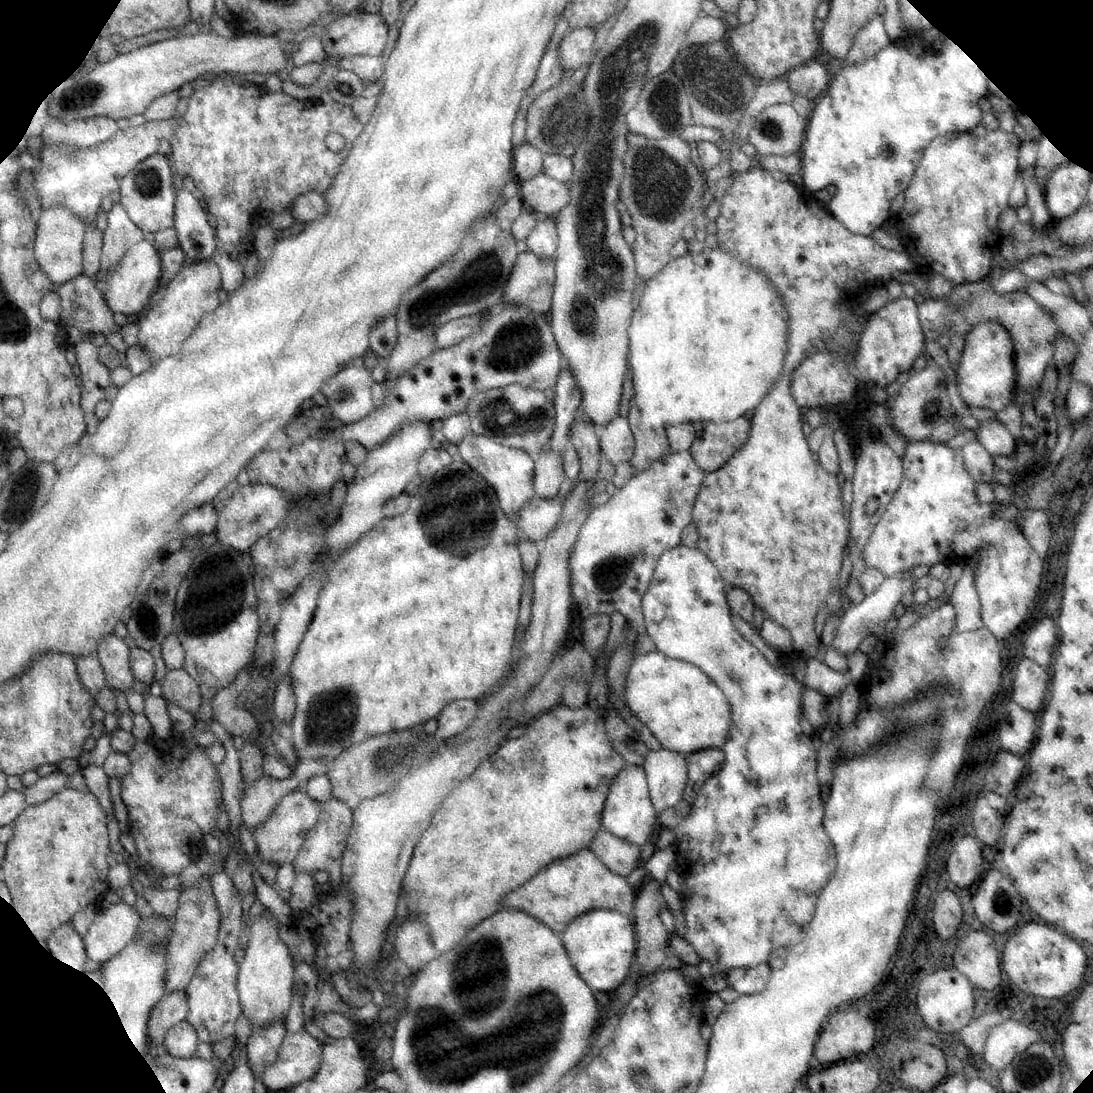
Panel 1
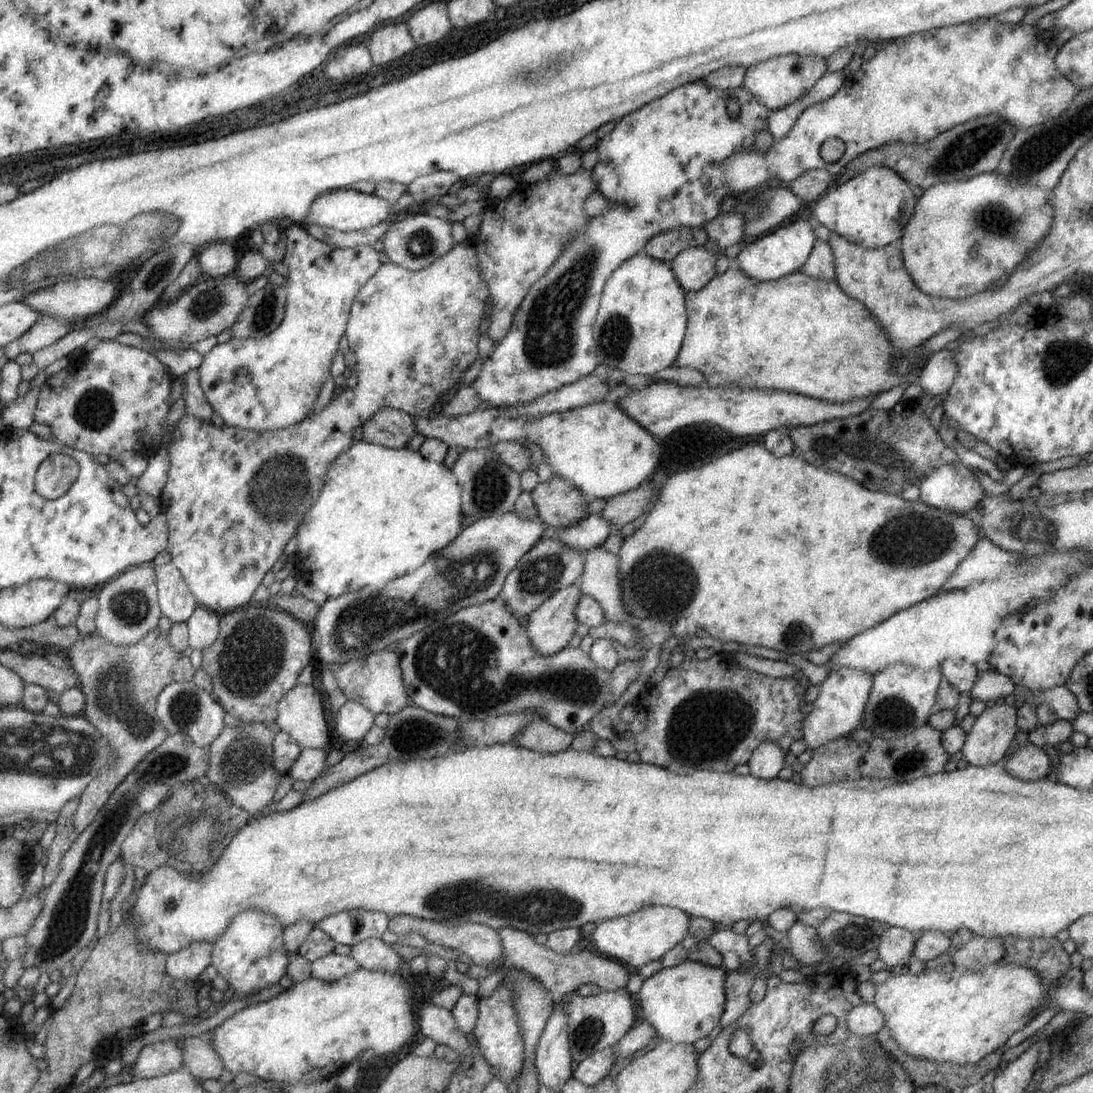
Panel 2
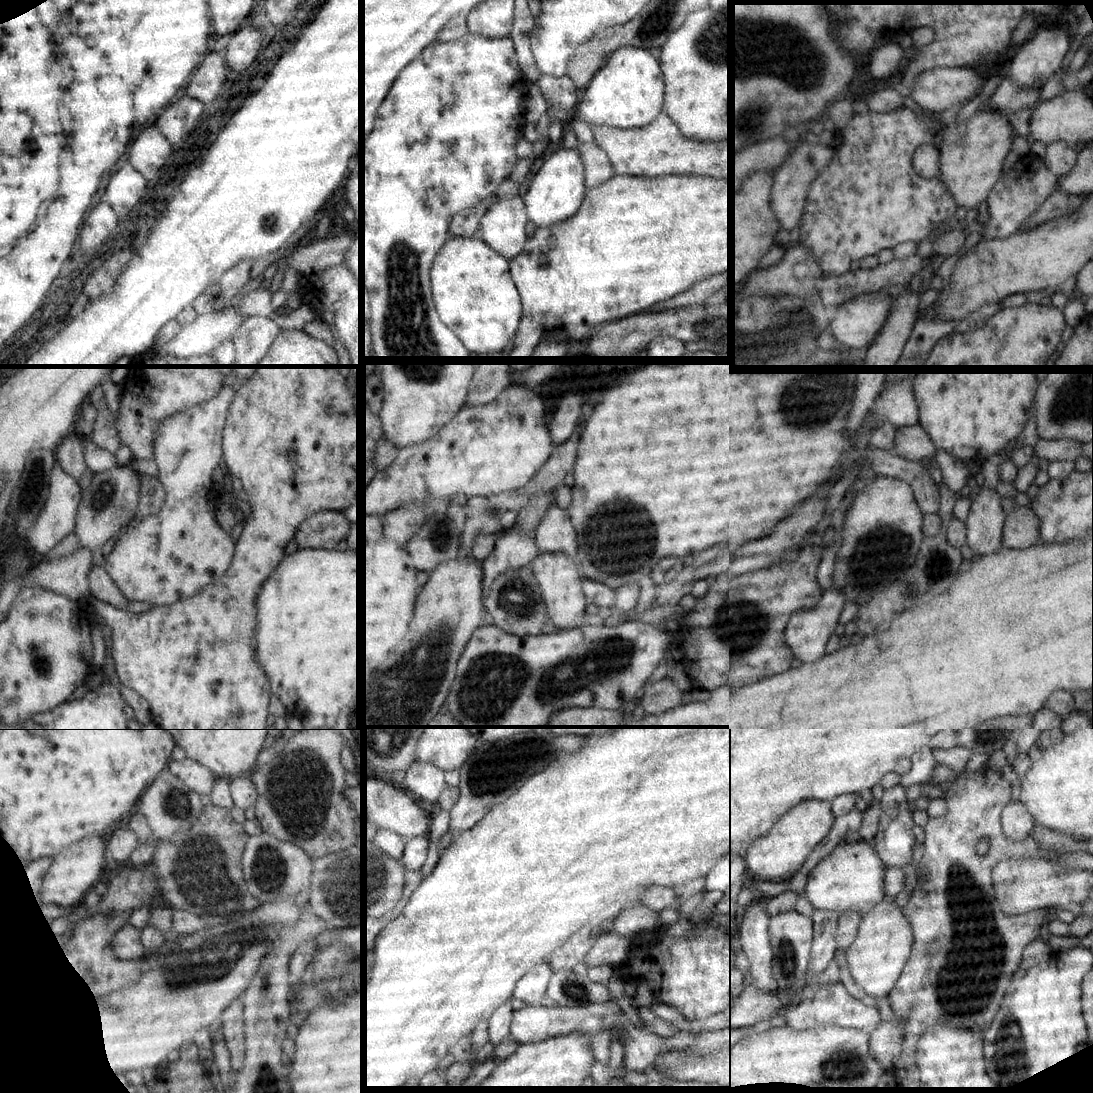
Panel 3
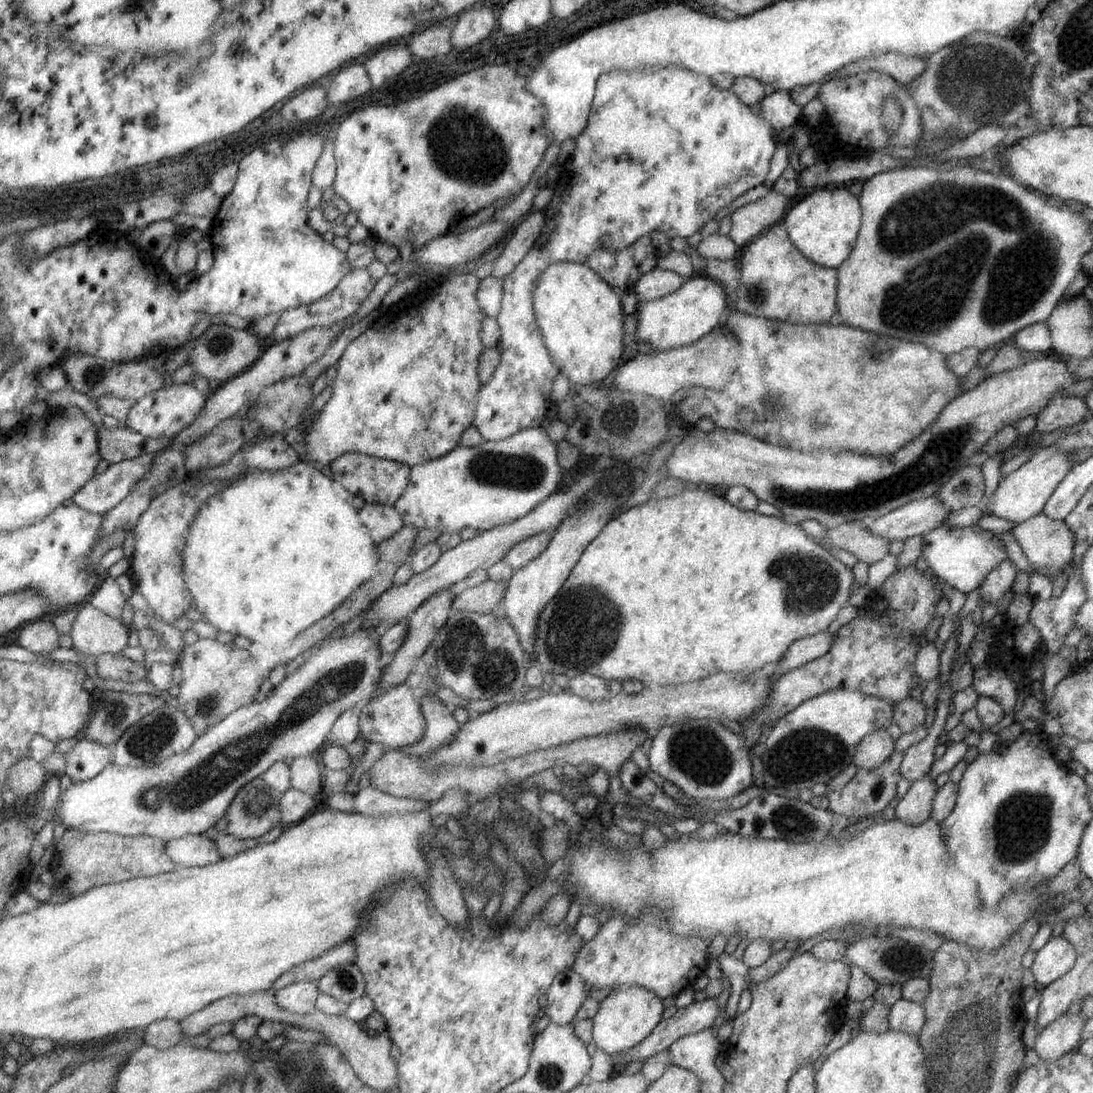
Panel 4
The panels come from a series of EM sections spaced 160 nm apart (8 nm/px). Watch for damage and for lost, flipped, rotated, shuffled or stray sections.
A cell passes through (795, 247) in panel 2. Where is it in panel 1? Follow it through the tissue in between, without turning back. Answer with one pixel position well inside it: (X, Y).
(628, 813)

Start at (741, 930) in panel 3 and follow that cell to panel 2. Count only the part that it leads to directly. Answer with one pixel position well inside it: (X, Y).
(553, 1063)

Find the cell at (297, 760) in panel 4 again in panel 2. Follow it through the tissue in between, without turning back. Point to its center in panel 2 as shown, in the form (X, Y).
(302, 714)

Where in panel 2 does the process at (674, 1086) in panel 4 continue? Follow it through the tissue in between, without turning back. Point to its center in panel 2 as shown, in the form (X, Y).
(658, 1079)

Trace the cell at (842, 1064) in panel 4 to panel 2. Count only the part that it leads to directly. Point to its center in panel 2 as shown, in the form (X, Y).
(956, 1018)

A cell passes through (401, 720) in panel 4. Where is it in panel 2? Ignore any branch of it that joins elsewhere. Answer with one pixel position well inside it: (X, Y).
(377, 681)

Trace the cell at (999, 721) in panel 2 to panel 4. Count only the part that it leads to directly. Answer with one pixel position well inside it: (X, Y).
(915, 807)

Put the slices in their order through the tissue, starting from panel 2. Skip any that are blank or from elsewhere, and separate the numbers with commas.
2, 3, 1, 4

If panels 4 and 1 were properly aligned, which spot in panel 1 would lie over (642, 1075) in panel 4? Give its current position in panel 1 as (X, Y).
(87, 254)

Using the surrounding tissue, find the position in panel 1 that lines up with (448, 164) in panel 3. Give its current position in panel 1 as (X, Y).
(739, 809)

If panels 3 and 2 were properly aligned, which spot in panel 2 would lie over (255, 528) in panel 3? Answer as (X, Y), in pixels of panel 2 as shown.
(348, 397)

